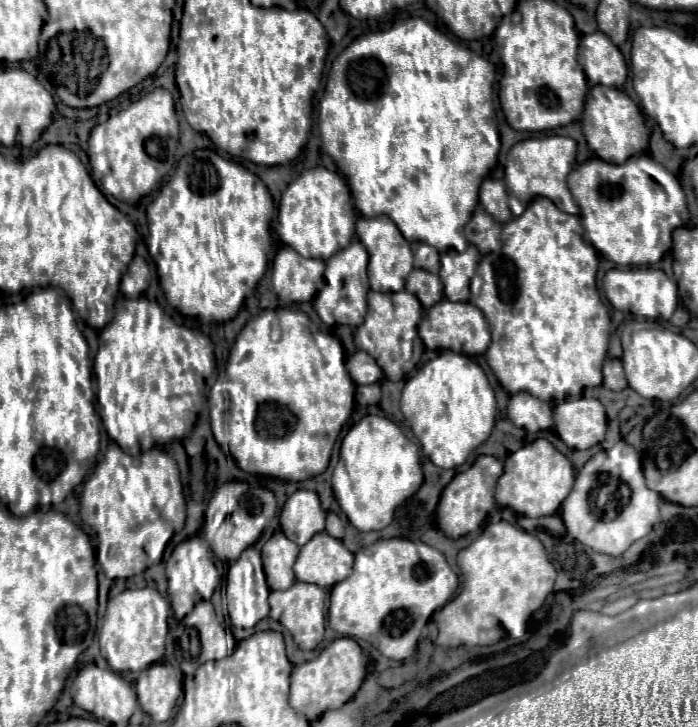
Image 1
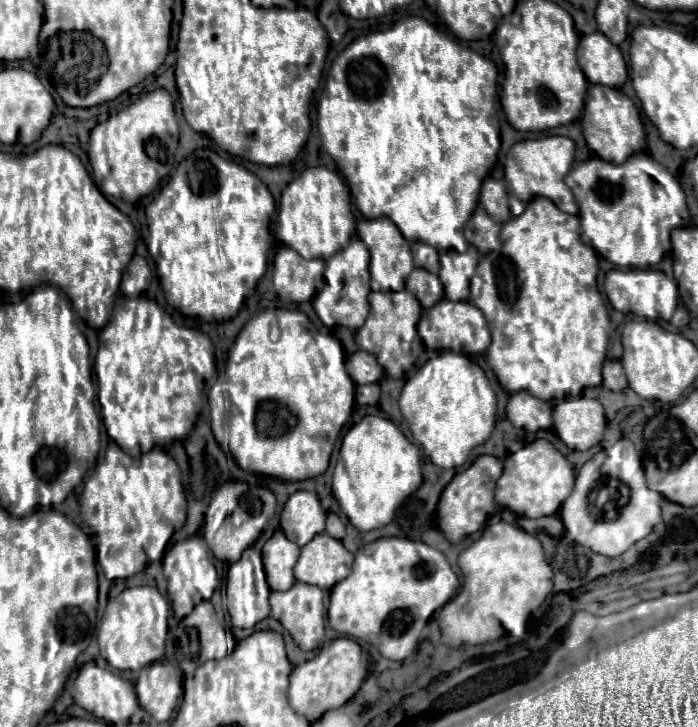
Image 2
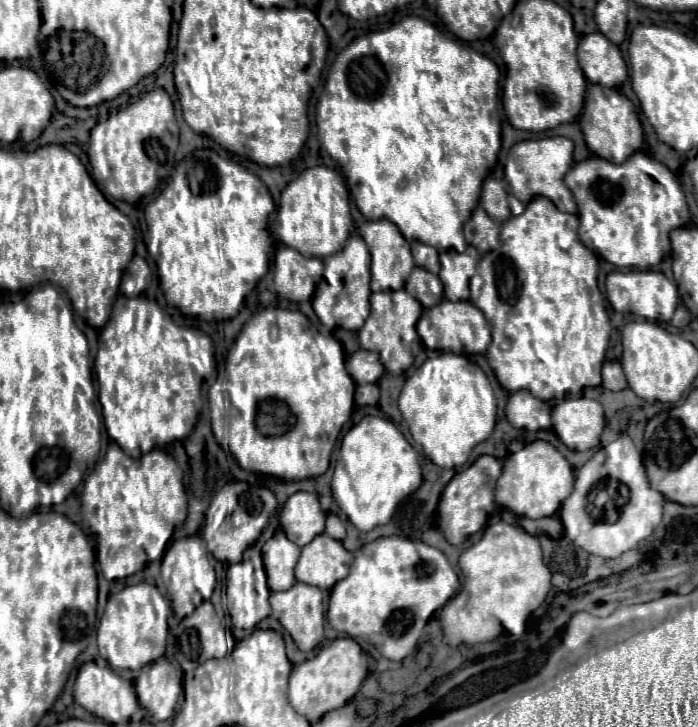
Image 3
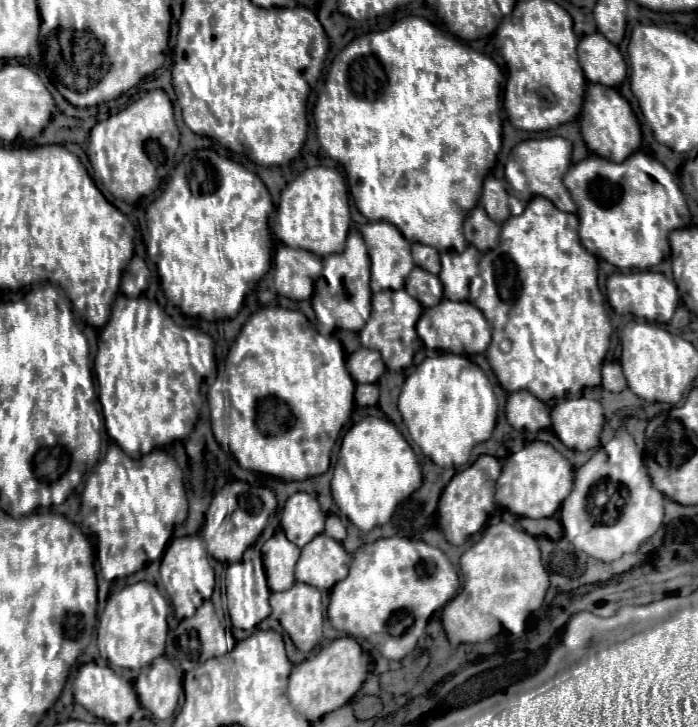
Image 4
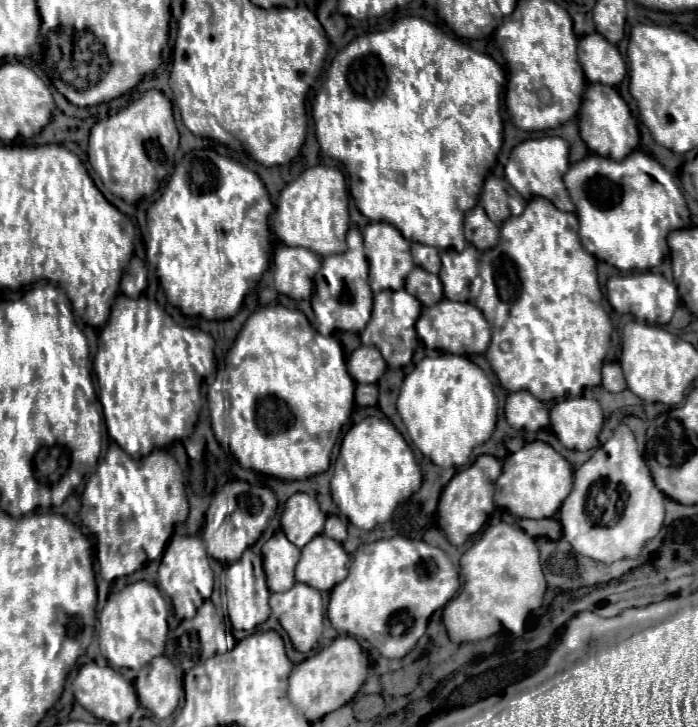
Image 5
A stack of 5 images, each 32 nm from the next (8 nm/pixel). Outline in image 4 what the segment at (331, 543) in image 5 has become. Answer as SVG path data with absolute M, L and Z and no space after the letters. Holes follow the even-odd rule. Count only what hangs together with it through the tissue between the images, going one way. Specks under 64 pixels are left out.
M320 534L302 548L296 564L296 580L320 590L330 590L336 582L348 576L350 562L352 556L338 540Z

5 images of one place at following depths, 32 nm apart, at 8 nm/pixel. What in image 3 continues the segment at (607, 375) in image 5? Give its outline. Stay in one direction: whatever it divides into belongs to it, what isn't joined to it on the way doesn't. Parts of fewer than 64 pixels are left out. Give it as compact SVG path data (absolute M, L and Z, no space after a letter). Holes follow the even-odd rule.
M618 360L604 362L604 368L602 368L602 386L606 390L612 390L612 392L624 390L628 386L626 380L624 380L624 372L622 372L622 366L620 366Z

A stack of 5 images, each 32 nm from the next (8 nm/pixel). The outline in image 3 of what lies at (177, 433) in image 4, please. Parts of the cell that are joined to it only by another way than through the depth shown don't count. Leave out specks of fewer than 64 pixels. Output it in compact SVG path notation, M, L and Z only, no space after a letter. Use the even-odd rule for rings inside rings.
M120 294L98 342L93 370L108 436L132 458L140 458L156 444L164 446L186 438L198 420L196 404L202 396L202 384L216 370L213 342L208 335L177 325L146 296L126 298Z

